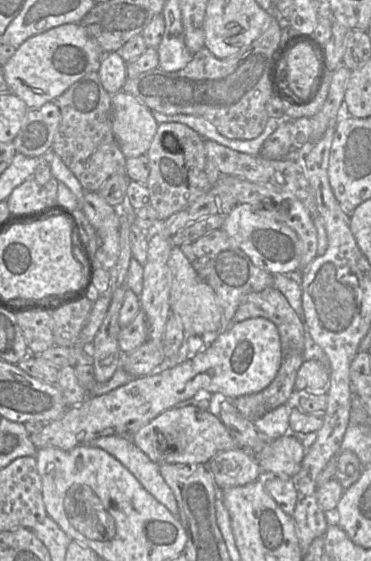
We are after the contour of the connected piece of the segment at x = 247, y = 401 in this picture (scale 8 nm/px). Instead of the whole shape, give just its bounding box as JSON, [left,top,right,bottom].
[228,352,304,421]

